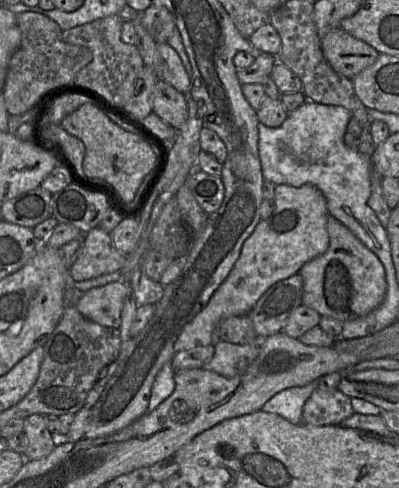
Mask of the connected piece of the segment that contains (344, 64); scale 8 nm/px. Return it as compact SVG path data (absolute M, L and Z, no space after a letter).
M340 27L322 37L321 47L331 68L348 79L353 79L361 71L373 65L380 55L373 47Z

